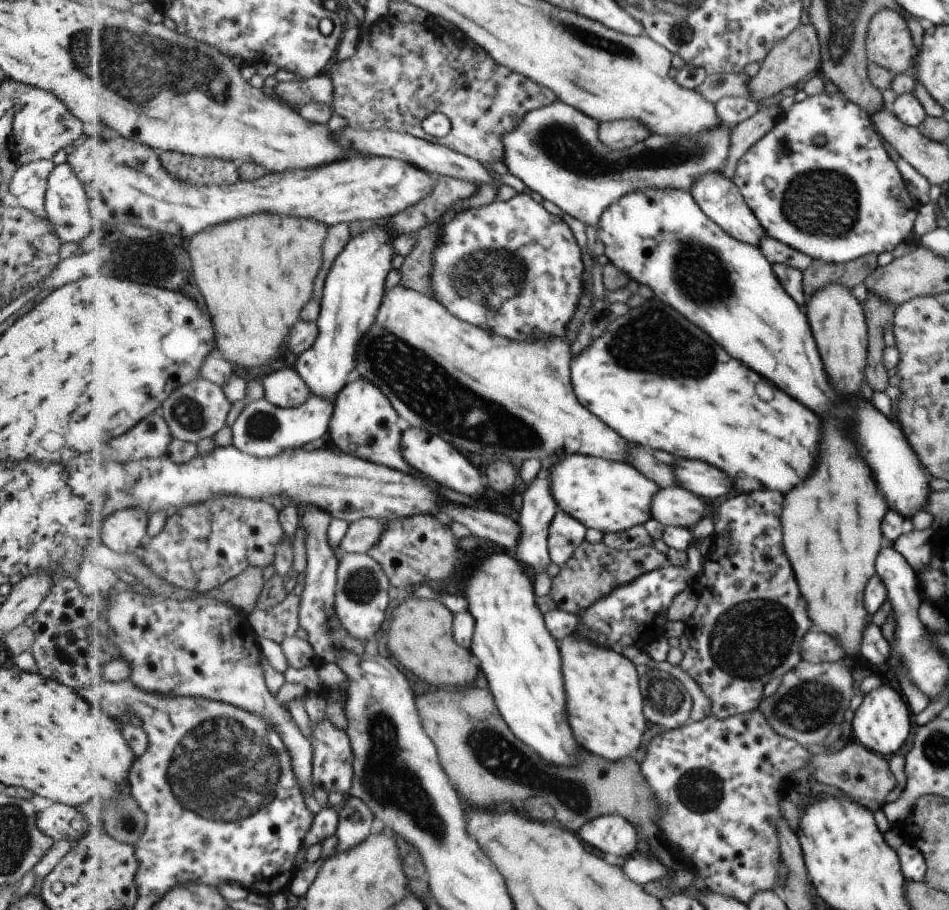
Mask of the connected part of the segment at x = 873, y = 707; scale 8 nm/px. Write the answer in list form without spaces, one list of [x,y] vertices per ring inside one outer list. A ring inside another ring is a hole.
[[[882,684],[864,694],[859,706],[849,715],[849,721],[851,740],[886,758],[887,754],[899,750],[911,730],[907,704],[893,688]]]

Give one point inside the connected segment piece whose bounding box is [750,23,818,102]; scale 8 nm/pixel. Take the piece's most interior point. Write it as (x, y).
(783, 66)

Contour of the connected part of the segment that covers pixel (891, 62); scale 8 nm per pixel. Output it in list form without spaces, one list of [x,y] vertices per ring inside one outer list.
[[[879,9],[869,19],[864,38],[864,49],[866,50],[867,62],[875,63],[892,75],[903,74],[911,62],[911,38],[909,38],[907,24],[901,15],[895,14],[893,9]]]

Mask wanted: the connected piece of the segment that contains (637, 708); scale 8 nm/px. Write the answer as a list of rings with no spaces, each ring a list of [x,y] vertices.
[[[570,634],[559,642],[563,648],[563,676],[567,680],[569,722],[579,744],[612,761],[635,754],[645,739],[646,730],[649,728],[647,722],[650,723],[644,713],[646,696],[643,696],[640,675],[635,664],[619,650],[594,644],[583,635],[576,637]]]

